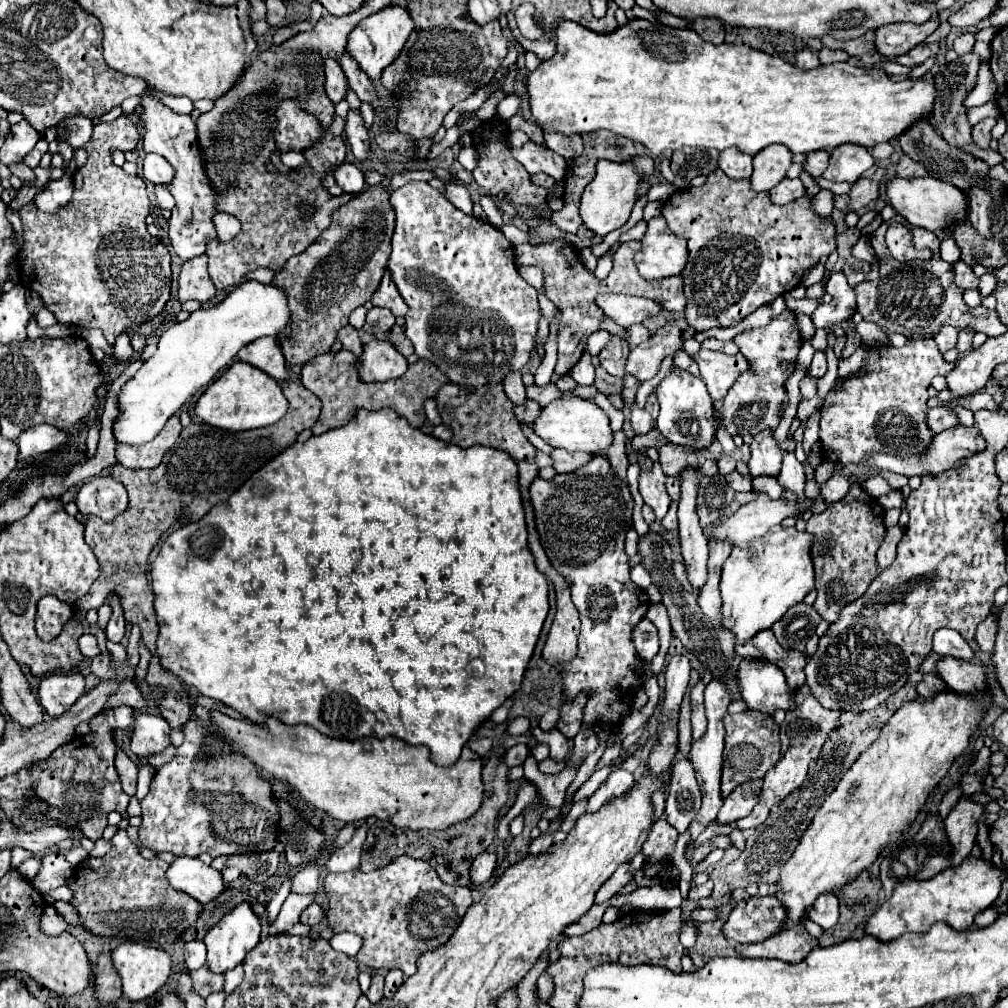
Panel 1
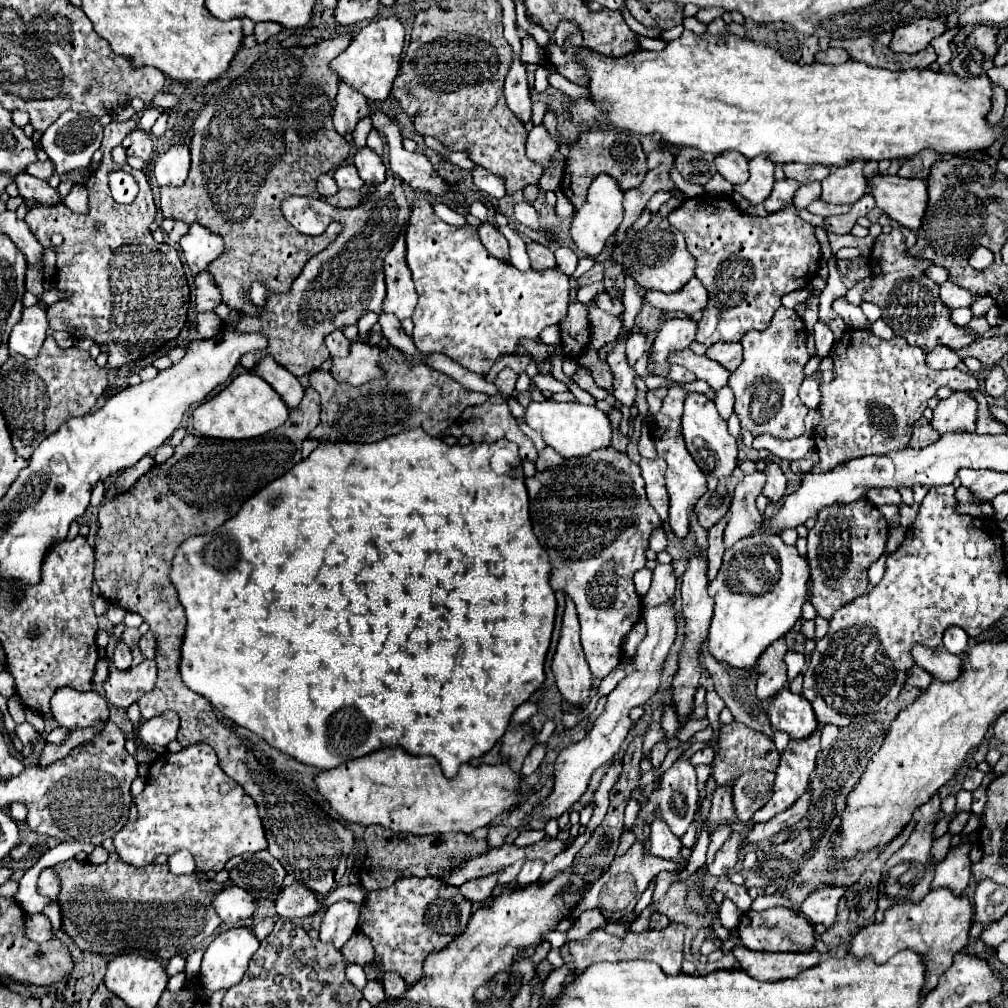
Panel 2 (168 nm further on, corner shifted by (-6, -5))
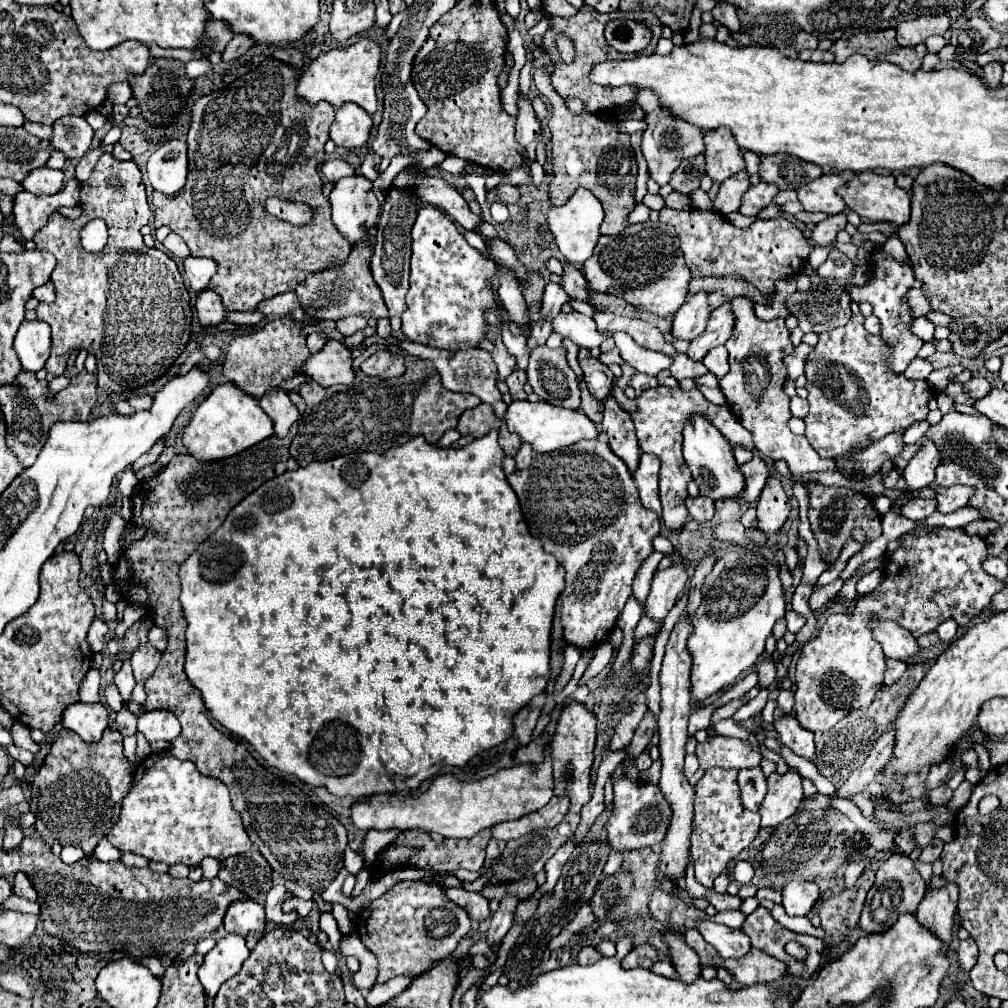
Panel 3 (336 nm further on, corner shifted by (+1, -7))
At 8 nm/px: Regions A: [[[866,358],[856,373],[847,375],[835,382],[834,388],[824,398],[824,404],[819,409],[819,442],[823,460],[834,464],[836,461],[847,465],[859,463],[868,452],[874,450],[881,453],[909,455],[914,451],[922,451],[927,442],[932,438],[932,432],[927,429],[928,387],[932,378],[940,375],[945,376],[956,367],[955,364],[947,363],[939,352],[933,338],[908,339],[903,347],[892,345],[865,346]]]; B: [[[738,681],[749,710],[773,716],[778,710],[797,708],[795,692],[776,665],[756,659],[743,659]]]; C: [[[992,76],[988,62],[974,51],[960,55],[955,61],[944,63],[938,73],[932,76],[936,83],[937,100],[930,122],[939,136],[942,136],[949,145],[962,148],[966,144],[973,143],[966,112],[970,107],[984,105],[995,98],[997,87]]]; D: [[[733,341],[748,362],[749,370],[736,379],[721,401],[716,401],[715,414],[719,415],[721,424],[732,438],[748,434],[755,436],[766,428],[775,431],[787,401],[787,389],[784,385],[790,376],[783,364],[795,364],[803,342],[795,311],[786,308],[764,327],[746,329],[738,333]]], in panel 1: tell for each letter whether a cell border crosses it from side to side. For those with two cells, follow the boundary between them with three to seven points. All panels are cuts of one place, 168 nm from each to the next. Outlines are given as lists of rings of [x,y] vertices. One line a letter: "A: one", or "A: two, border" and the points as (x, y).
A: one
B: one
C: two, border (987, 63), (983, 63), (978, 68), (976, 82), (962, 101), (965, 112)
D: one

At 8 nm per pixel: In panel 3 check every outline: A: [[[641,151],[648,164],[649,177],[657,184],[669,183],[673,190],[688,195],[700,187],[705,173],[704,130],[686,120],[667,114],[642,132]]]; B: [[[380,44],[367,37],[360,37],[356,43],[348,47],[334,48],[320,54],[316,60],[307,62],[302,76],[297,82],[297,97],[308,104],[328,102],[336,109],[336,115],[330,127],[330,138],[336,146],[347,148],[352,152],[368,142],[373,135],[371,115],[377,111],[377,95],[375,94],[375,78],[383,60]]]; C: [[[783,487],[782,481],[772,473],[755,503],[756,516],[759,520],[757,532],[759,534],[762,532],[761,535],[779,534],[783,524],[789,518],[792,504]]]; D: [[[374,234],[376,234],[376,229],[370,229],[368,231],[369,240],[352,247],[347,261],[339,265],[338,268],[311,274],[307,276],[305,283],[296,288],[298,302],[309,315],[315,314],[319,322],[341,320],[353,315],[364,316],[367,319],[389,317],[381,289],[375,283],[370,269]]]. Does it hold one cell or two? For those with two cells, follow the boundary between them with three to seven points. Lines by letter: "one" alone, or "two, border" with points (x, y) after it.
A: two, border (702, 154), (698, 153), (690, 158), (686, 158), (672, 172), (669, 182)
B: two, border (336, 109), (345, 103), (354, 102), (370, 115)
C: one
D: one

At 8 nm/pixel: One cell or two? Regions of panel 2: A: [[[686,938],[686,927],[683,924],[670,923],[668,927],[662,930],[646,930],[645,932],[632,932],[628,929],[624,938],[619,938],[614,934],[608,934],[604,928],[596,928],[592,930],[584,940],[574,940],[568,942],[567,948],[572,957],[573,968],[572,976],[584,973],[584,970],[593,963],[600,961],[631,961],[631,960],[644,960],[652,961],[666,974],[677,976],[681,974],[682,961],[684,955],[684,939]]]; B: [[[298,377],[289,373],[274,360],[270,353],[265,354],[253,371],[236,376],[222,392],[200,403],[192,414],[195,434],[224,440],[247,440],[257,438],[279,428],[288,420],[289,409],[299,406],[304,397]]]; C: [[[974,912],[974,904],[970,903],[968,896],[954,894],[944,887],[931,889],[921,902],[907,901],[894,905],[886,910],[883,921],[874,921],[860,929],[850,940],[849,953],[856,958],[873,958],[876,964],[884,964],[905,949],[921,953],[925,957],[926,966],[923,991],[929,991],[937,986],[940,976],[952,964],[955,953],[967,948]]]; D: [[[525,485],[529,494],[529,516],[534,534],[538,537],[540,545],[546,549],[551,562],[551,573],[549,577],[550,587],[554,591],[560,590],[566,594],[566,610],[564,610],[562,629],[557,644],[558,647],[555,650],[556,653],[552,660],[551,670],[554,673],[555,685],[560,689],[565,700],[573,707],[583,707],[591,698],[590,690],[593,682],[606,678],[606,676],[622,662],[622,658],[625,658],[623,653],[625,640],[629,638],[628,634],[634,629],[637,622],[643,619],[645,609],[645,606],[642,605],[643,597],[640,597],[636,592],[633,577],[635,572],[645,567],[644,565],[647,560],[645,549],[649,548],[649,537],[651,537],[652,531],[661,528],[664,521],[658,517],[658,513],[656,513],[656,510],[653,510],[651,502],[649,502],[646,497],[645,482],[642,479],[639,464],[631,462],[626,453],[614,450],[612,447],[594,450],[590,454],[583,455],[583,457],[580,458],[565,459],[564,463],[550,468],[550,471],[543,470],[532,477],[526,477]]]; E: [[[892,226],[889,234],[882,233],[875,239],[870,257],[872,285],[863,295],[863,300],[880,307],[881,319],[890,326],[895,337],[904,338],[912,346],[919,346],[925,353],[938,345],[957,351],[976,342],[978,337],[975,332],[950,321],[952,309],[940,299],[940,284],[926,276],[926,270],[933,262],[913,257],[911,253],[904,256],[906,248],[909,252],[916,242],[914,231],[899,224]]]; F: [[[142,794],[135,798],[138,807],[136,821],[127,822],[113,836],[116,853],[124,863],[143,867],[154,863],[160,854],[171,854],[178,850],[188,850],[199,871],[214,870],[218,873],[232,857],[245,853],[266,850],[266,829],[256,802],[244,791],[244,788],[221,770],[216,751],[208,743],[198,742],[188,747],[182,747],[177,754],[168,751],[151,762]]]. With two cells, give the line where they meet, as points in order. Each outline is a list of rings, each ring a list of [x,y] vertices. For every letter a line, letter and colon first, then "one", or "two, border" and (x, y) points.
A: one
B: two, border (253, 370), (273, 388), (289, 408)
C: one
D: two, border (566, 595), (571, 599), (576, 616), (579, 619), (581, 648), (589, 671), (595, 680)
E: one
F: one

